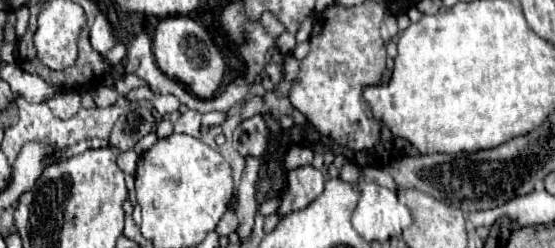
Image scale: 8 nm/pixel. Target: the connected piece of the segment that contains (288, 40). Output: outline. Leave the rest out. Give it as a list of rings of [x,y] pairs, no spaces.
[[[287,31],[283,32],[283,34],[276,39],[276,46],[282,54],[293,51],[296,44],[297,40],[295,34],[291,34]]]

